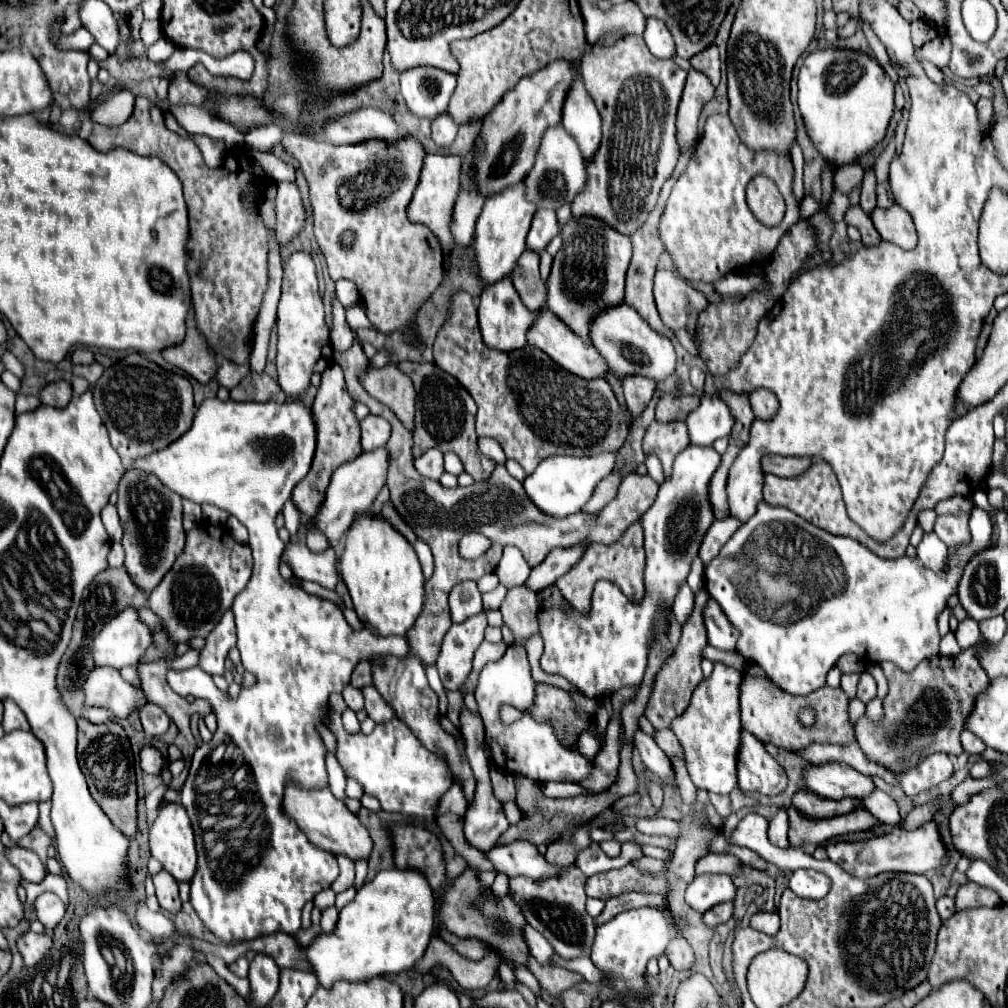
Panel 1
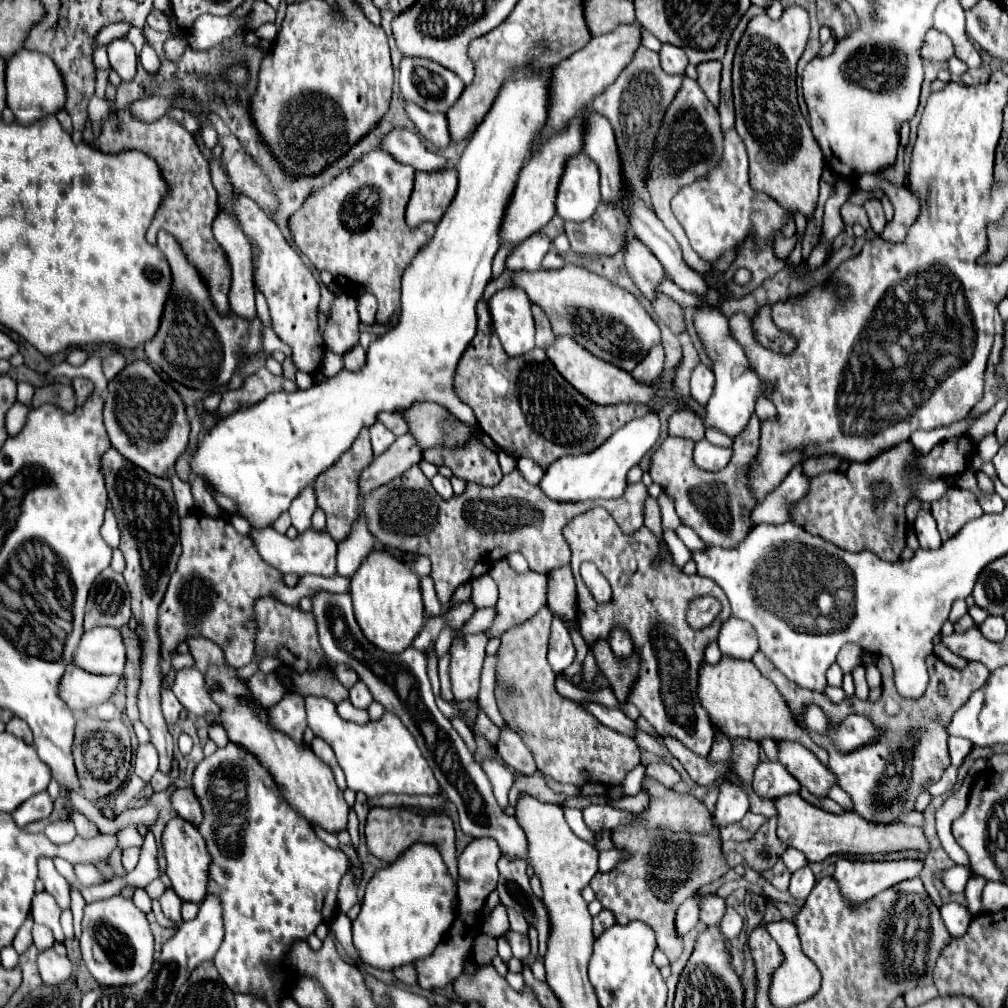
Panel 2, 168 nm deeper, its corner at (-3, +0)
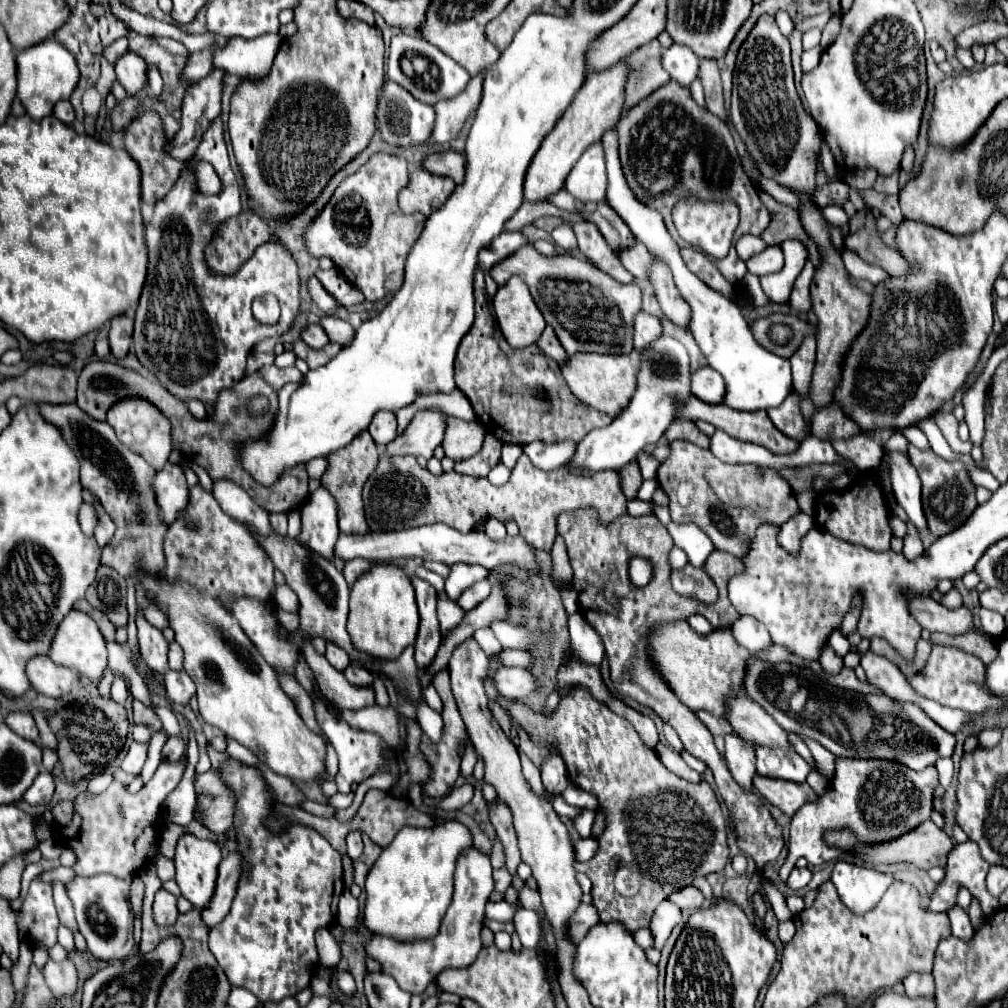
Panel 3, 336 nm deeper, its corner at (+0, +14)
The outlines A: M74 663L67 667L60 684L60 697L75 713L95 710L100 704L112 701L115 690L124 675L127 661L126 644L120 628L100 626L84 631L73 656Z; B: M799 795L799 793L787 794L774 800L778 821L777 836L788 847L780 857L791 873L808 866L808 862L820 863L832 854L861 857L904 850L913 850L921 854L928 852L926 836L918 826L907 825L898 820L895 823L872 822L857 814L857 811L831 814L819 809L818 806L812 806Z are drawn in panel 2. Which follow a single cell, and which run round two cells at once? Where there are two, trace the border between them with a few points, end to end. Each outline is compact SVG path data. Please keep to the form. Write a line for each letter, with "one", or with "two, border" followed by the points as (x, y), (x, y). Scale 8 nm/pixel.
A: two, border (73, 663), (93, 673), (116, 673), (121, 676)
B: two, border (788, 847), (796, 847), (808, 861)

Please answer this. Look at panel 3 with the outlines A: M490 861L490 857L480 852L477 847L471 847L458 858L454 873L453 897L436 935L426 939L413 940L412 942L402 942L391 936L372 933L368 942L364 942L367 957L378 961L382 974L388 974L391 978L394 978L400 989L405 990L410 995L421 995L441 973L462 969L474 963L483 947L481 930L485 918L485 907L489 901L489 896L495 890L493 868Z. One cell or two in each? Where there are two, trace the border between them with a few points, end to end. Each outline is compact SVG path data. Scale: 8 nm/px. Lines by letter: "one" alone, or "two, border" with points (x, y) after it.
A: one

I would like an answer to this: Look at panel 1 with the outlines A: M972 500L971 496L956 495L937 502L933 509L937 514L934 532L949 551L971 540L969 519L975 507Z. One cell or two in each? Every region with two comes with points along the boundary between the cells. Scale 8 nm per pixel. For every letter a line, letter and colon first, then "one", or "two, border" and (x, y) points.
A: two, border (970, 513), (964, 511), (937, 515)

